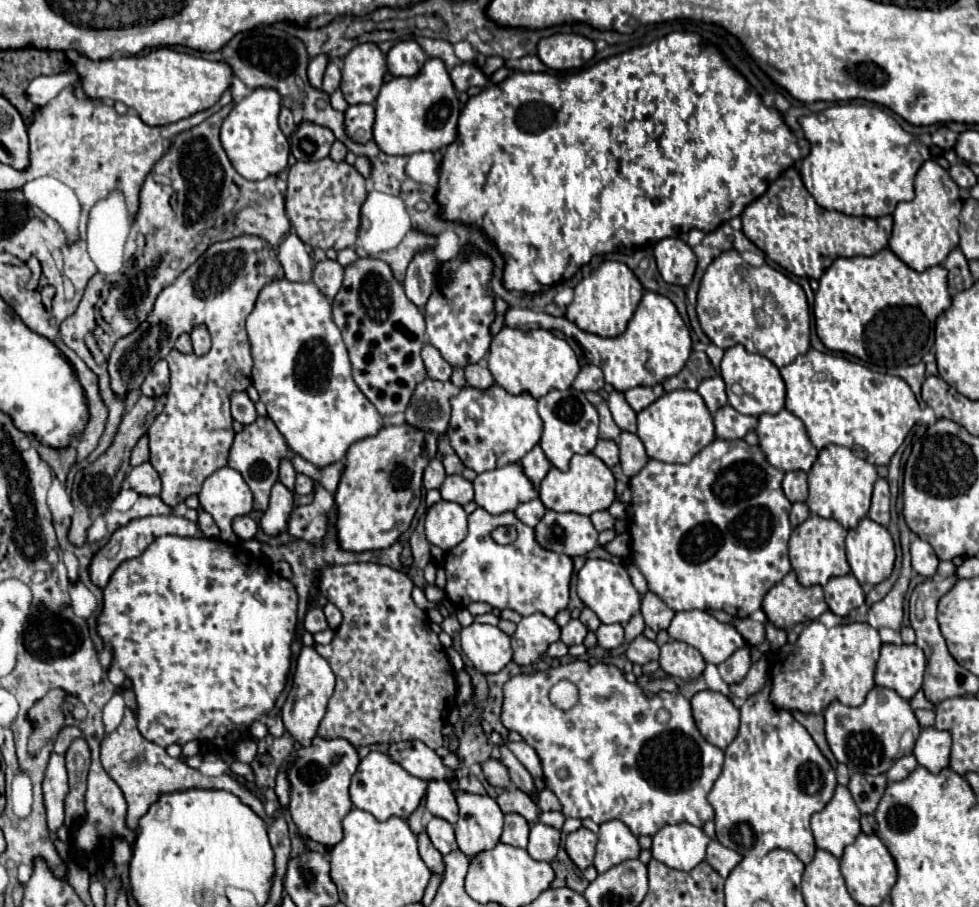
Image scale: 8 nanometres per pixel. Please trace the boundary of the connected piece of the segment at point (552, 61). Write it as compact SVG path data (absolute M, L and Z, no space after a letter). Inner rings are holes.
M552 34L538 42L538 58L550 70L582 68L594 56L594 42L578 34Z

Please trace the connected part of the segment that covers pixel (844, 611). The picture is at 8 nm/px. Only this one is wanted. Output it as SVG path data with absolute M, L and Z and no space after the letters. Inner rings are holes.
M854 574L832 578L824 586L824 598L826 598L828 608L842 618L864 604L864 592L860 584L856 582Z

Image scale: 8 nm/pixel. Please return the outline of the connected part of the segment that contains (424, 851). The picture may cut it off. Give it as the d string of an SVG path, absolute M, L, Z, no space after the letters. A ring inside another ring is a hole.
M422 832L418 836L418 844L420 844L420 856L424 860L424 864L430 868L432 874L444 874L444 860L442 860L442 854L432 846L430 838L426 832Z

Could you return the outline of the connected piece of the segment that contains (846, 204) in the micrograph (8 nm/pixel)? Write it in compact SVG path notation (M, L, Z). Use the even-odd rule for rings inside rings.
M854 100L811 113L798 120L804 138L810 142L810 154L800 162L800 176L808 194L824 210L836 210L848 216L882 218L894 212L898 202L910 202L914 198L914 176L924 164L920 156L918 140L904 132L904 128L879 105Z

